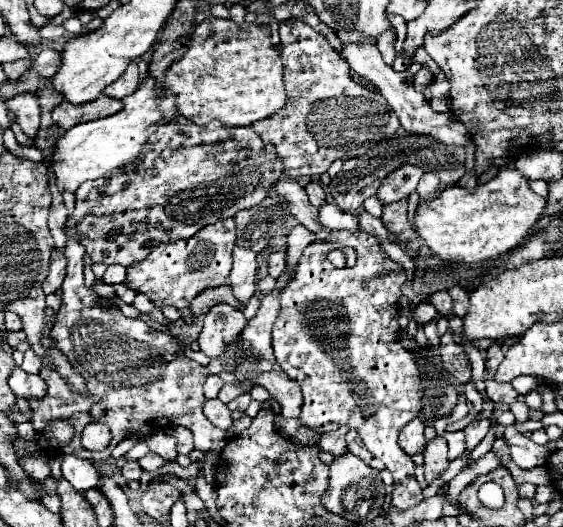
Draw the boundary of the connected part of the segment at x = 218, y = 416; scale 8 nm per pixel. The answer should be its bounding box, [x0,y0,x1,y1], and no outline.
[204,398,232,430]

